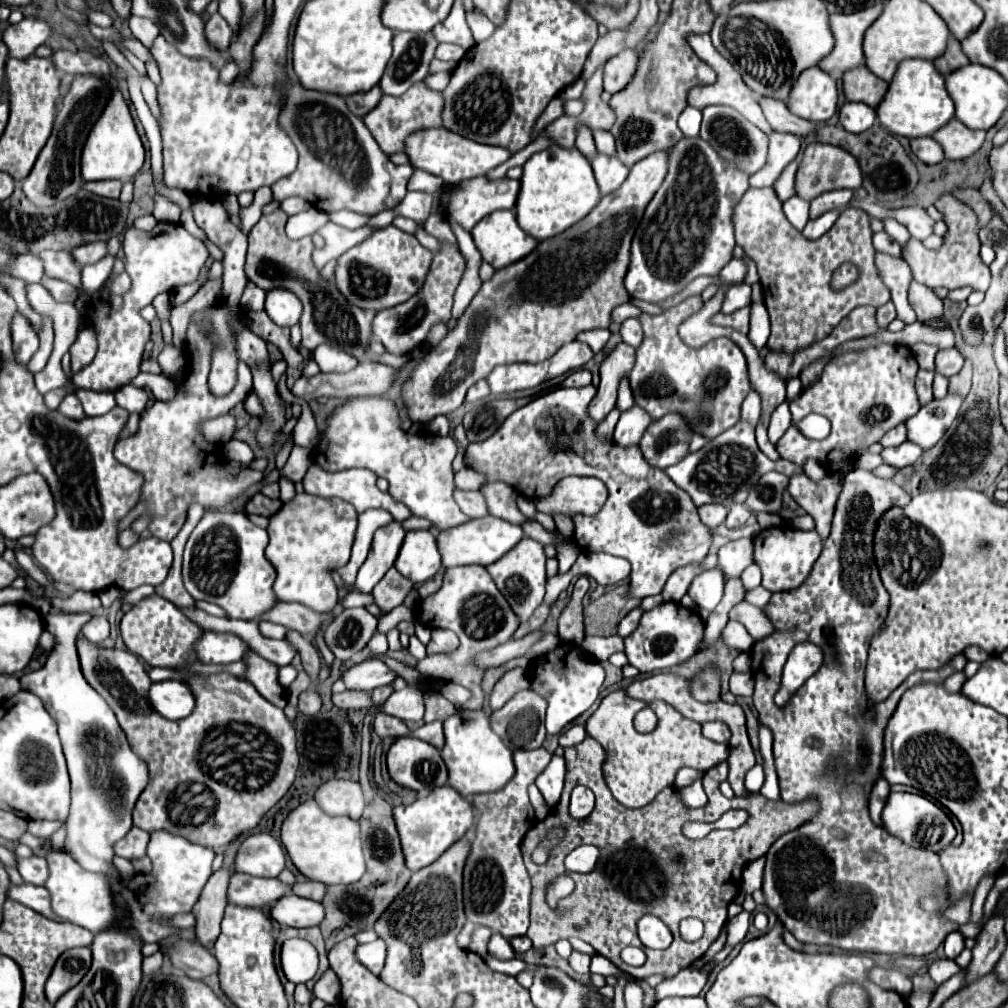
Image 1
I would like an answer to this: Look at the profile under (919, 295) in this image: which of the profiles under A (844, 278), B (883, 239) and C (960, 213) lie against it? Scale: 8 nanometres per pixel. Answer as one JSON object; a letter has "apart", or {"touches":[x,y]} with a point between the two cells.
{"A":"apart","B":"apart","C":{"touches":[922,283]}}

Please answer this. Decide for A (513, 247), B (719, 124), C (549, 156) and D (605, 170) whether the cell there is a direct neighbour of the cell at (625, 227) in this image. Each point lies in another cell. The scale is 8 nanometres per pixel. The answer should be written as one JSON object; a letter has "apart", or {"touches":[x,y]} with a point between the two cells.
{"A":{"touches":[529,253]},"B":"apart","C":{"touches":[575,224]},"D":{"touches":[620,185]}}

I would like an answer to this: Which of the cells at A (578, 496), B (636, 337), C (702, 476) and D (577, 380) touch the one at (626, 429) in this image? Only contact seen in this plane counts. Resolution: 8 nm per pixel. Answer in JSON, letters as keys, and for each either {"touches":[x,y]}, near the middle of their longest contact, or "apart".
{"A":"apart","B":"apart","C":"apart","D":"apart"}

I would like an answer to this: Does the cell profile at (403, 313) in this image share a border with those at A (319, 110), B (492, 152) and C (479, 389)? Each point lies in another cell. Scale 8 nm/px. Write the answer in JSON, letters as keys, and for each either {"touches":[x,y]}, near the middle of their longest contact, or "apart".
{"A":"apart","B":"apart","C":"apart"}

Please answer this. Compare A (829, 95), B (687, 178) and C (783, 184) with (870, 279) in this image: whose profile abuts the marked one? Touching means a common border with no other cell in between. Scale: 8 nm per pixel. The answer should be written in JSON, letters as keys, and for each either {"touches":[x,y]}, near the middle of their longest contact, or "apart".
{"A":"apart","B":{"touches":[732,216]},"C":{"touches":[776,195]}}

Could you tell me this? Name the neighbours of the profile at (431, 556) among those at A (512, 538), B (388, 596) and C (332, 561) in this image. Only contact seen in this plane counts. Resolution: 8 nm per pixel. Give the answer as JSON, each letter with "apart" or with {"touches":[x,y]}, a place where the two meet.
{"A":{"touches":[438,550]},"B":{"touches":[403,575]},"C":"apart"}

